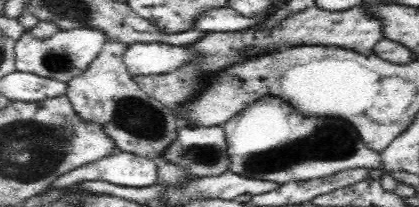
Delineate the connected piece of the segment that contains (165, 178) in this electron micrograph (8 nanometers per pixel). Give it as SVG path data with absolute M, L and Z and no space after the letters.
M106 42L98 55L80 75L68 82L67 93L74 112L84 122L96 123L110 136L115 151L128 152L134 155L154 159L160 166L157 184L174 185L184 179L192 179L190 174L180 170L178 166L160 160L160 153L176 139L179 122L172 110L162 105L157 99L146 95L133 81L122 62L126 46L120 42Z

